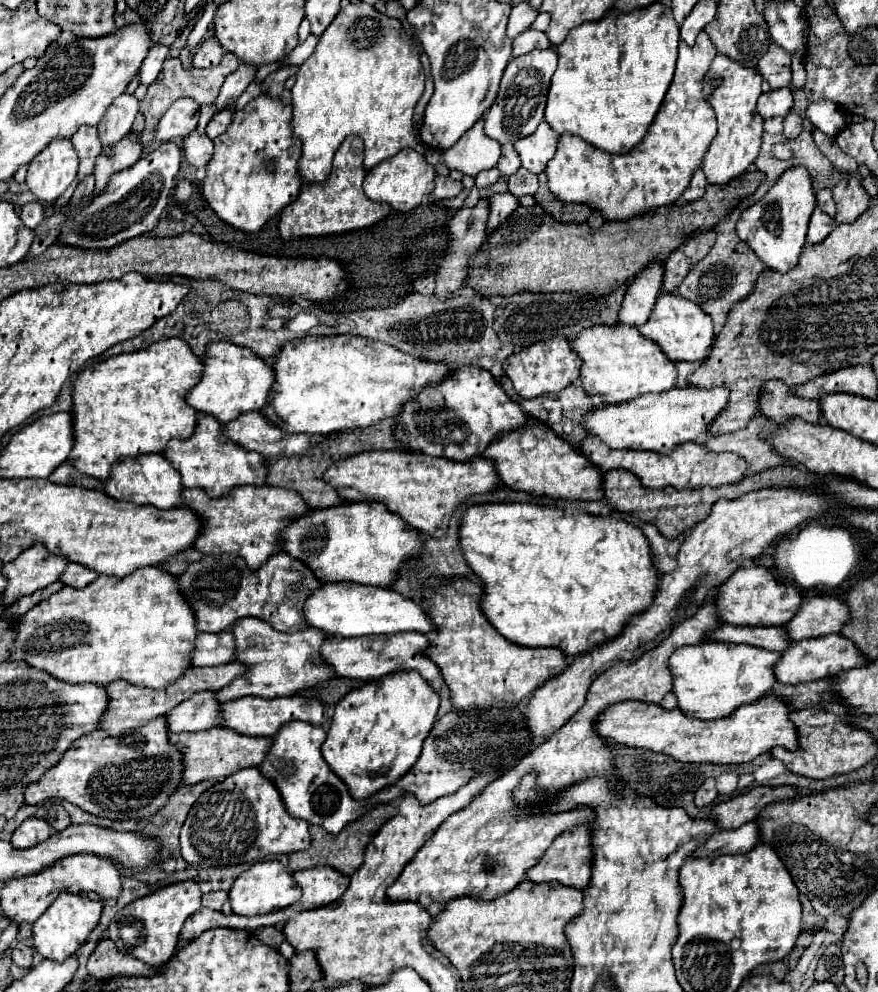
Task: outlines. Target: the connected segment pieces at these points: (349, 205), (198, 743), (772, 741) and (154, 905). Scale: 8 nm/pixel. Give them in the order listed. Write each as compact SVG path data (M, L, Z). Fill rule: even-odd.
M355 138L343 140L333 158L333 170L327 180L317 184L303 184L295 202L285 206L279 214L279 232L285 240L303 236L327 236L343 234L359 228L367 228L389 214L387 202L373 202L365 196L361 184L365 178L363 168L363 146Z
M211 728L203 732L171 734L171 746L183 754L183 784L197 784L203 780L223 780L249 766L259 766L271 748L271 738L241 736L229 728Z
M775 696L759 698L759 702L751 706L739 706L735 714L719 720L697 720L685 716L679 708L663 710L657 704L623 700L607 706L595 718L595 732L613 744L667 754L677 762L745 764L775 746L783 746L785 750L795 750L799 746L789 712L789 706Z
M197 880L177 882L127 904L113 916L107 934L123 954L129 954L149 966L163 966L177 948L179 932L185 920L199 908L201 908L199 882Z

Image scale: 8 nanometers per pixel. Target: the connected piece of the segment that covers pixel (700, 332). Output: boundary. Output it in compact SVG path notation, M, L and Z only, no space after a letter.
M659 294L653 310L653 314L649 314L647 324L637 326L639 334L643 334L645 338L653 340L663 354L673 360L687 360L687 362L703 362L711 350L713 344L713 324L711 318L707 318L707 314L691 300L679 296L679 294Z

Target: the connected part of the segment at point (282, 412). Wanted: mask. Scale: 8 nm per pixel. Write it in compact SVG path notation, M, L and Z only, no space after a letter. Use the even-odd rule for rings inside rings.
M305 336L283 344L277 360L273 362L275 384L271 386L269 402L261 414L287 434L331 434L347 428L371 426L379 420L395 418L401 406L415 398L425 386L439 384L441 378L449 376L447 366L435 362L423 362L411 354L405 354L389 344L367 340L363 336Z

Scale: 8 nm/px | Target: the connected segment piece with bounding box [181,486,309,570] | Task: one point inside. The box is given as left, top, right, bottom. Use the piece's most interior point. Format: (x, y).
(248, 521)

